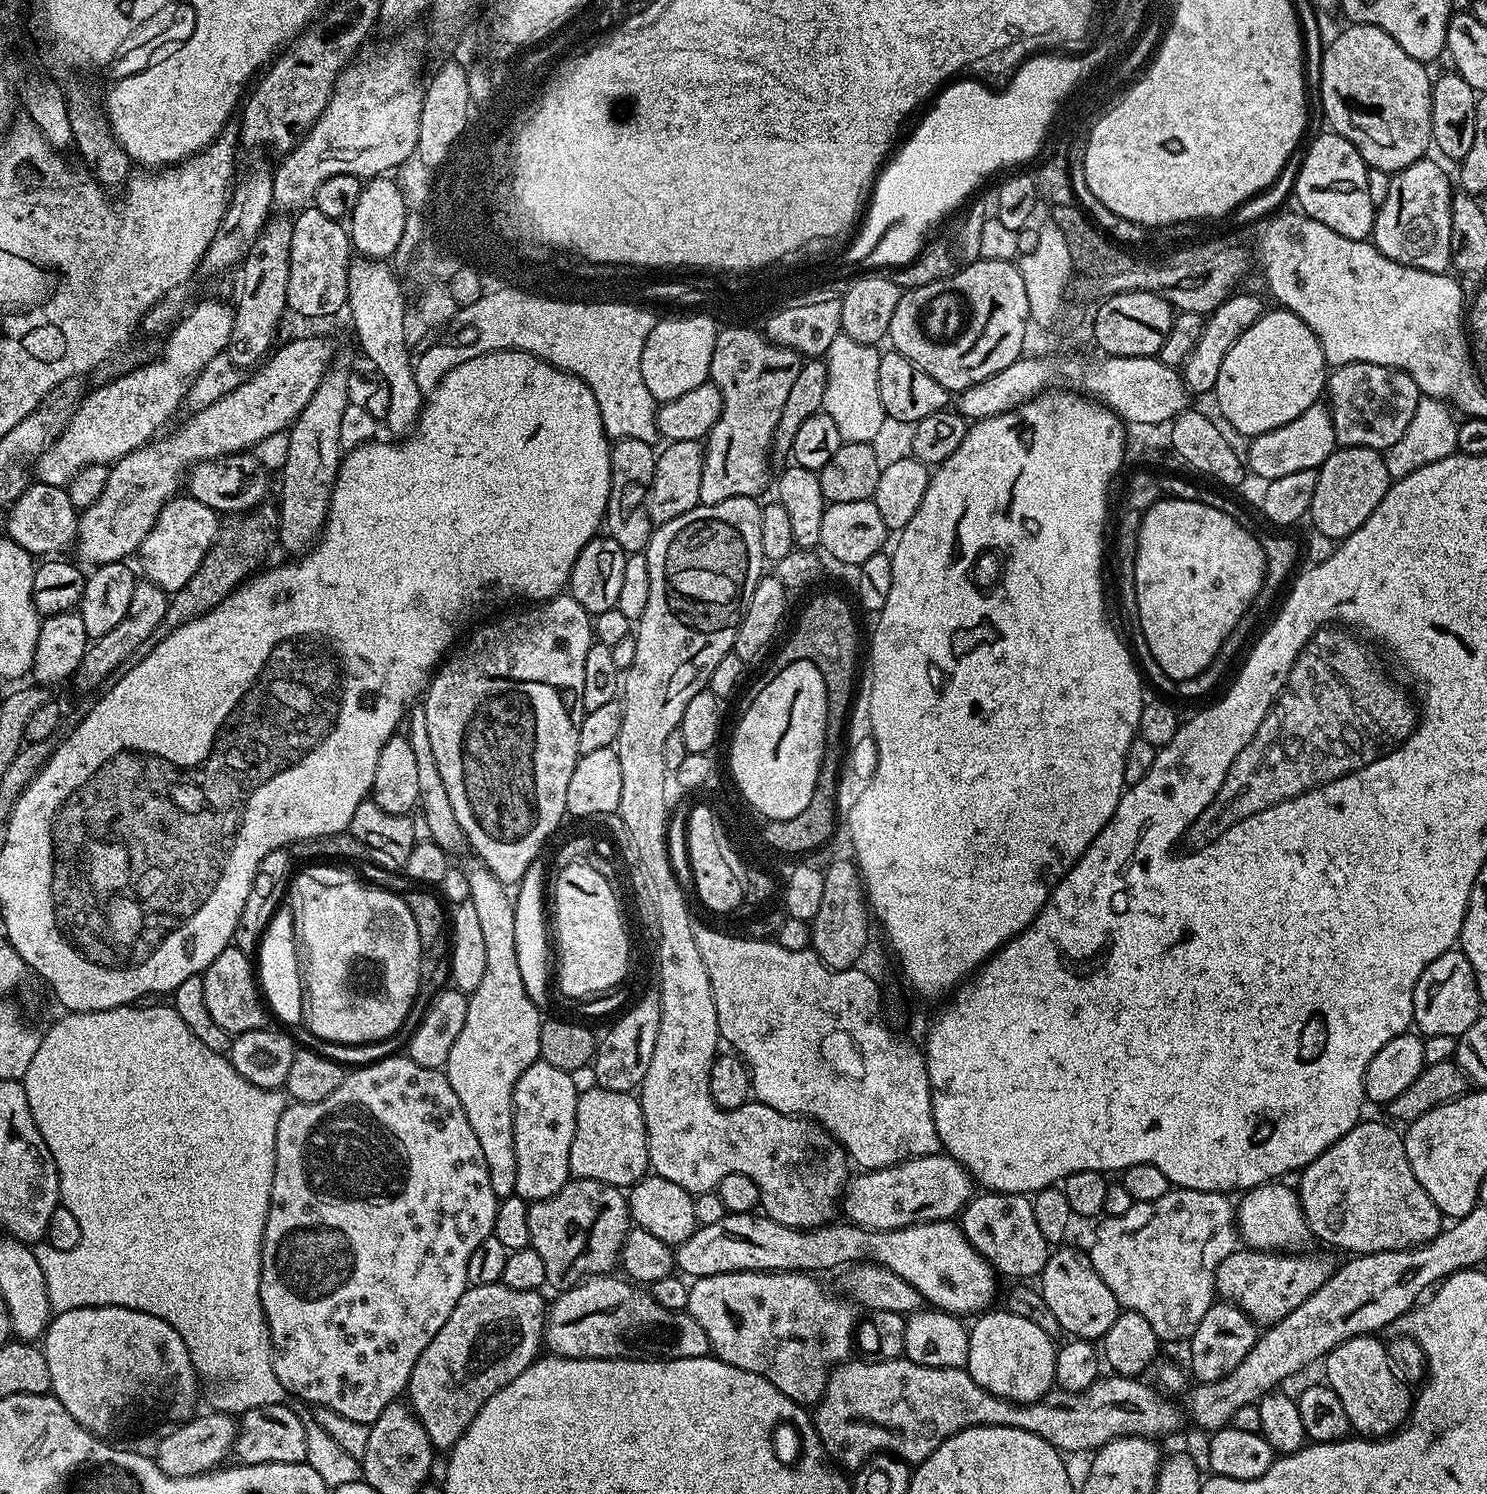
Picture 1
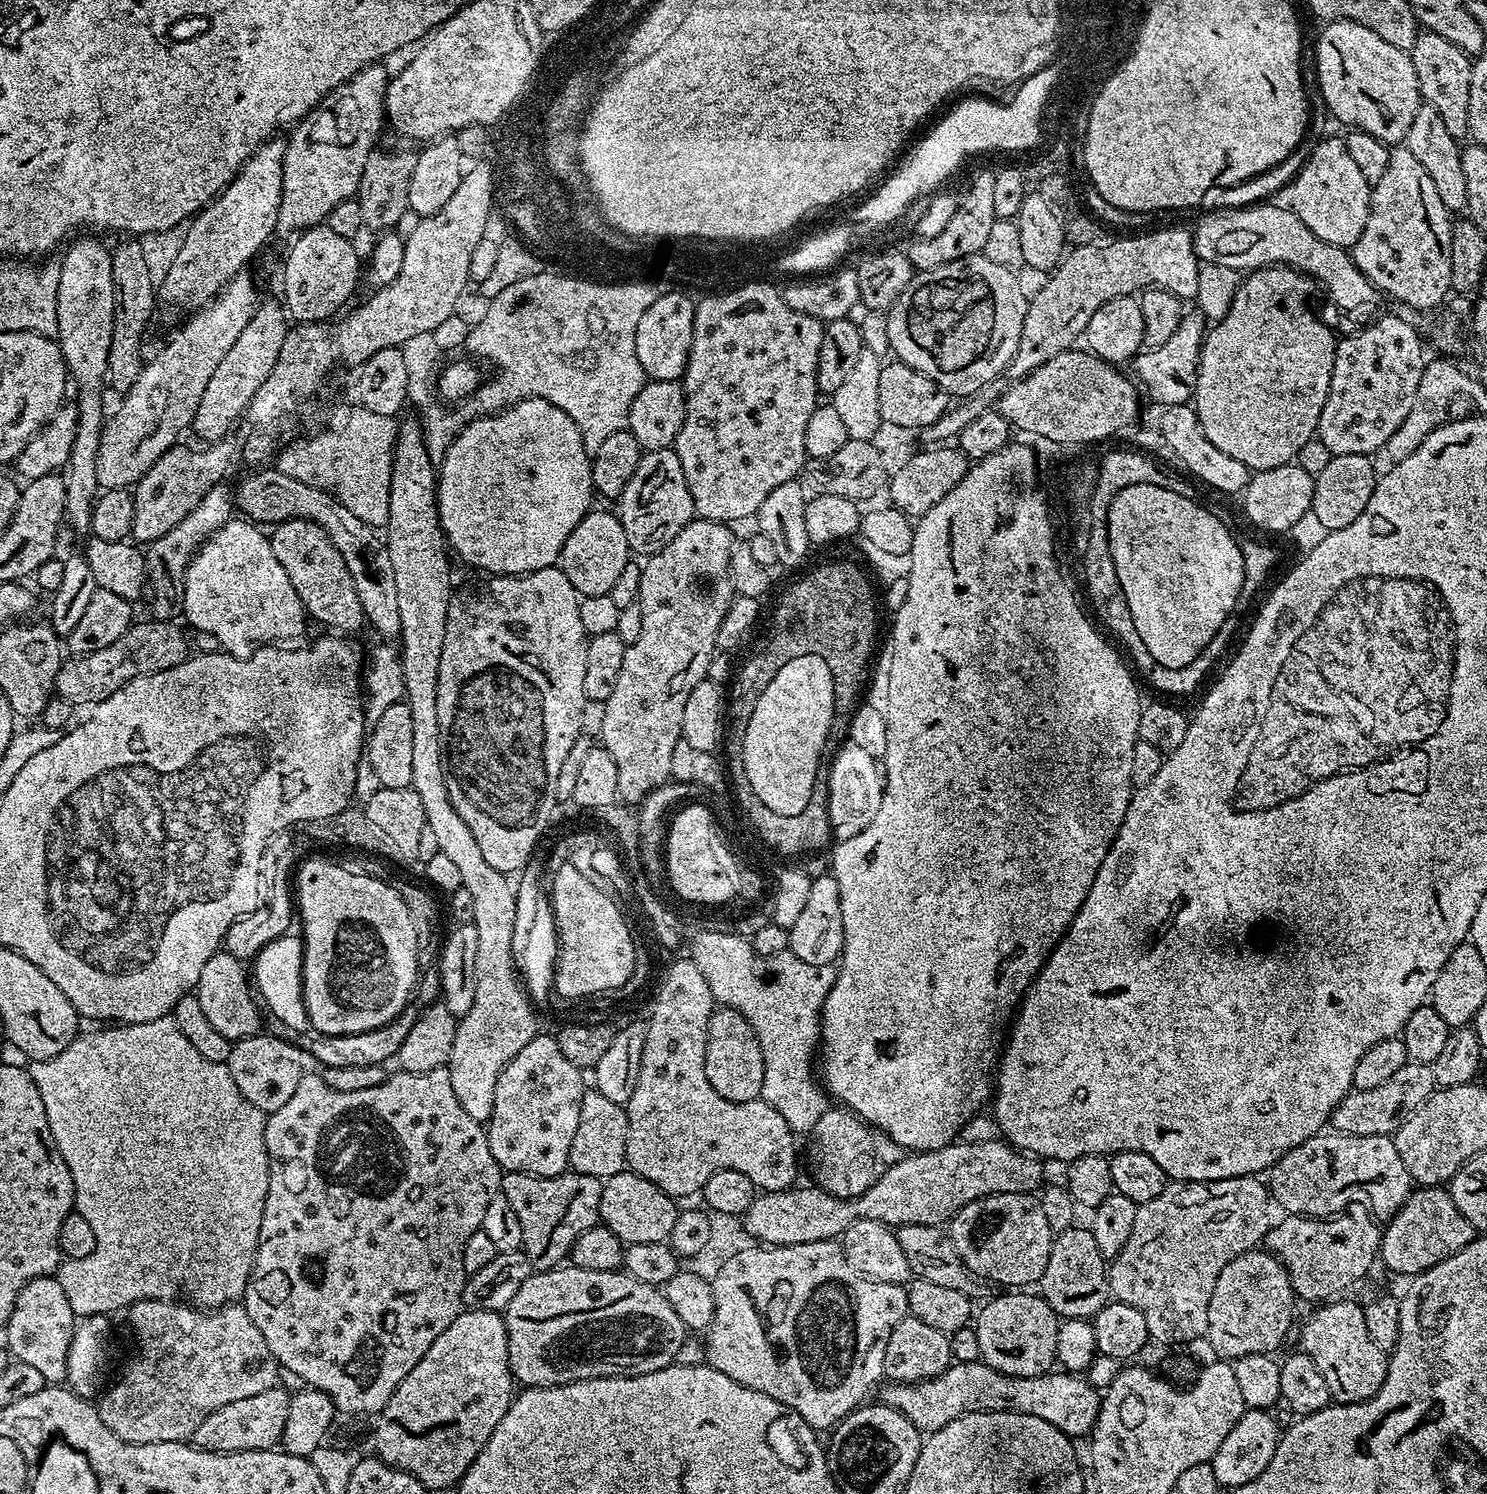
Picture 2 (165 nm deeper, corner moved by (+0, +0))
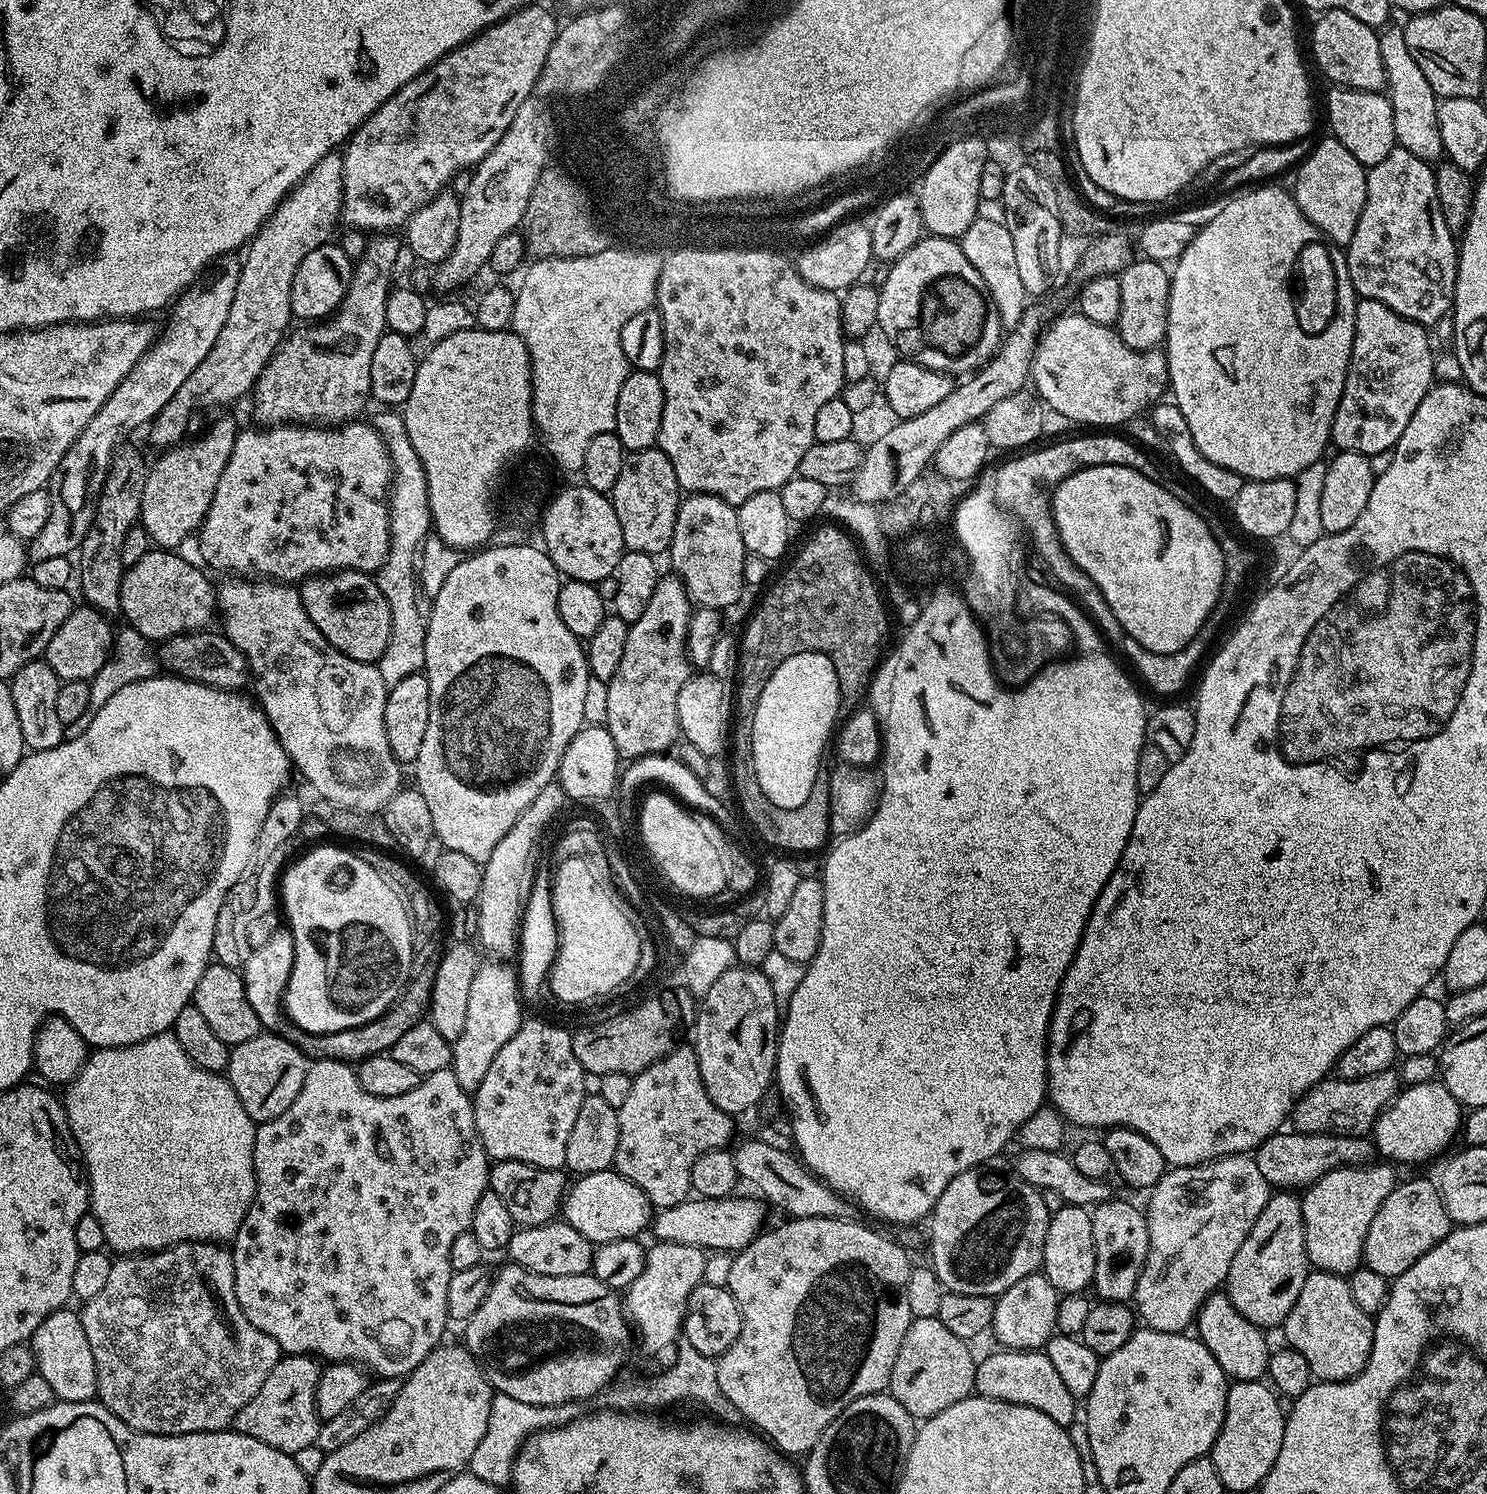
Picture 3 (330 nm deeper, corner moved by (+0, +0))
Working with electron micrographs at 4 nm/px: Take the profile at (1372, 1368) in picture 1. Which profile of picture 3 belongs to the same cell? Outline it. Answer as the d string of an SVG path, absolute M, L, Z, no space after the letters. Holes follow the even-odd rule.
M1312 1270L1302 1286L1302 1294L1298 1294L1298 1302L1294 1302L1284 1320L1282 1331L1288 1339L1285 1340L1287 1347L1298 1350L1298 1354L1306 1358L1306 1366L1310 1366L1317 1381L1353 1380L1370 1358L1373 1323L1373 1317L1354 1302L1354 1294L1350 1294L1345 1277Z

